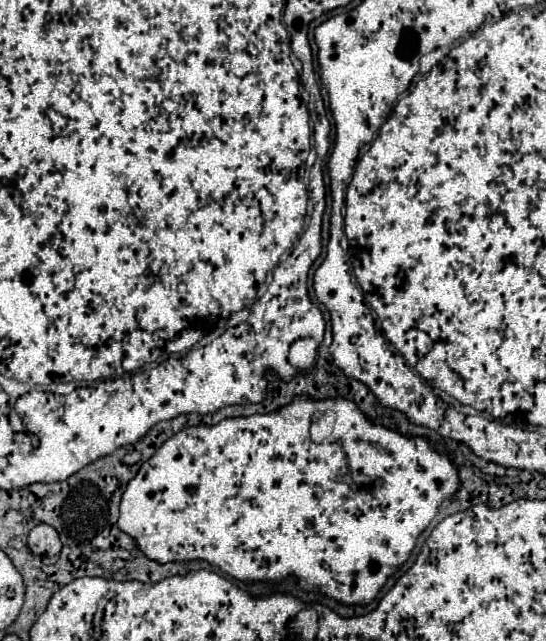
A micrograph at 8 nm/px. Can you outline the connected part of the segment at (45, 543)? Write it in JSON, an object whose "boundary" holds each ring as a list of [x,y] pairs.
{"boundary":[[[39,523],[37,527],[31,529],[27,545],[39,557],[55,557],[61,551],[59,533],[47,523]]]}

